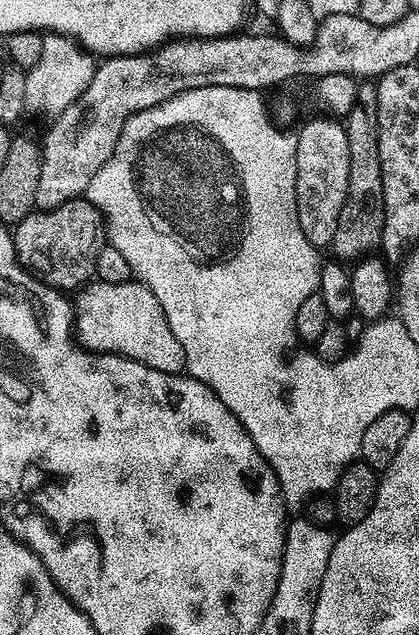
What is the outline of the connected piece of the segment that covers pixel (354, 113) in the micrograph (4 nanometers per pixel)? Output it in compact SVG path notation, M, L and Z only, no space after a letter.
M372 80L361 81L356 88L356 102L342 118L346 141L350 147L350 184L346 184L346 204L342 204L342 216L338 216L338 232L334 232L334 240L330 247L331 253L336 253L337 255L333 255L340 260L352 257L355 259L365 252L375 251L380 245L384 227L382 160L378 152L378 92L376 85L377 83Z

